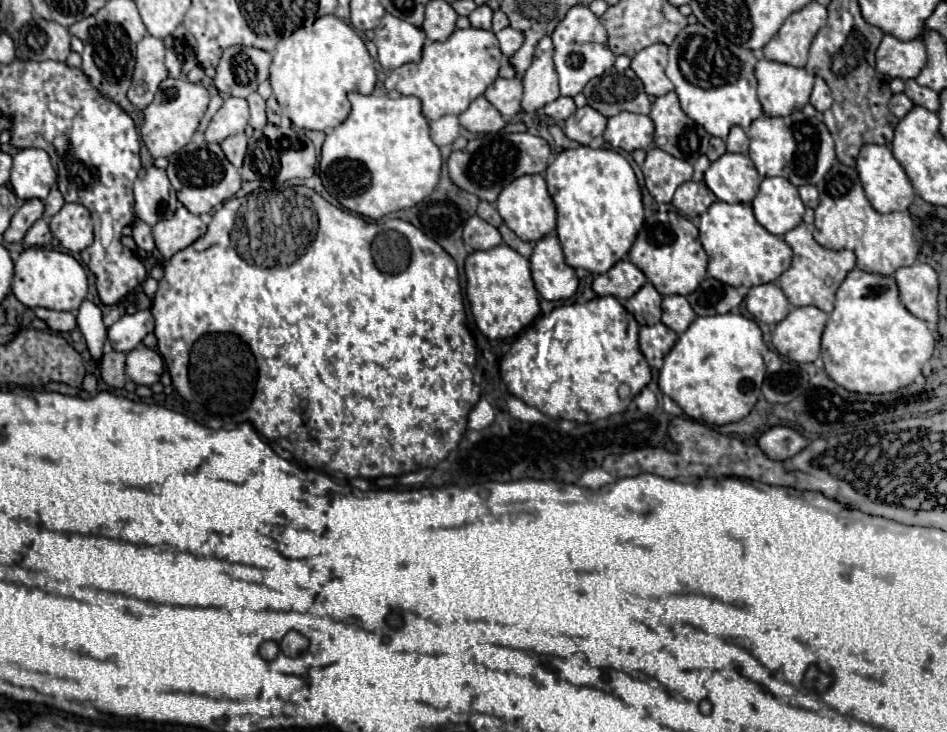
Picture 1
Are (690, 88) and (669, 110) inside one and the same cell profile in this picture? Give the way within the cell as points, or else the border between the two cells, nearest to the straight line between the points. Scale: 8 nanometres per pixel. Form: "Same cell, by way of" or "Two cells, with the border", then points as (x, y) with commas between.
Two cells, with the border (674, 91), (677, 93), (681, 110), (689, 118), (695, 120), (697, 124), (700, 124), (712, 137)

